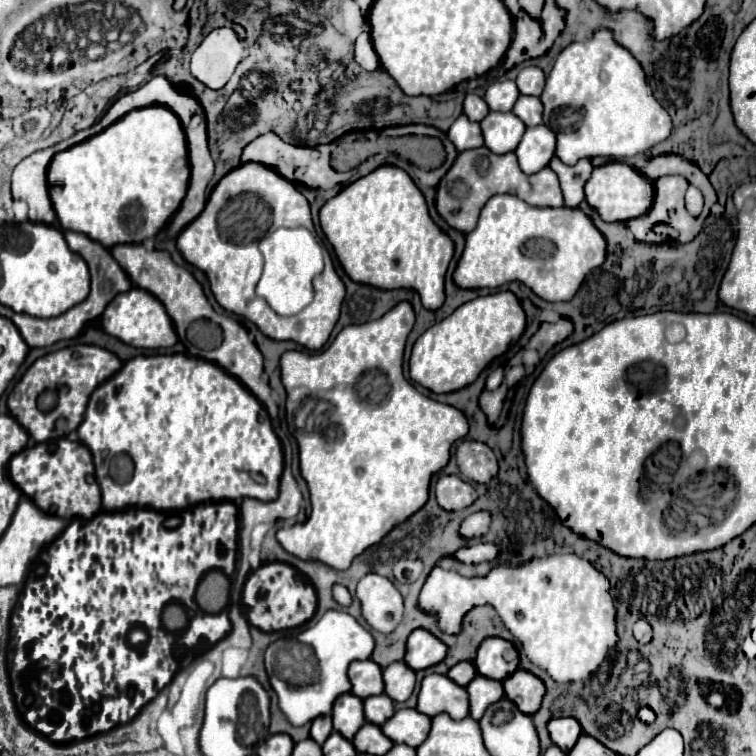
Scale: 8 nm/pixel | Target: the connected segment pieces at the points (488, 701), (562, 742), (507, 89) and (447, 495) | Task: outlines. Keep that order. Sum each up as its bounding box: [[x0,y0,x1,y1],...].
[[467,675,503,721],[547,717,581,751],[485,81,519,111],[435,475,475,511]]

